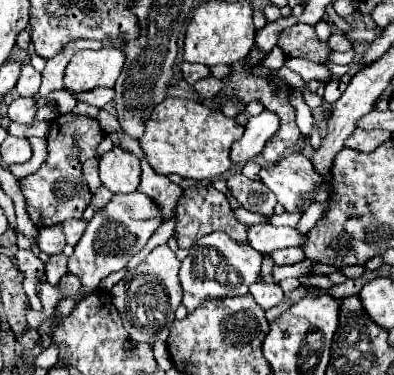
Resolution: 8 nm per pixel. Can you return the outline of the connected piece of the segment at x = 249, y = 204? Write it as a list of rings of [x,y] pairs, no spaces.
[[[236,174],[236,176],[230,176],[226,182],[228,182],[228,190],[240,202],[242,208],[250,212],[260,212],[266,216],[274,214],[276,198],[262,180],[250,180],[244,174]]]

